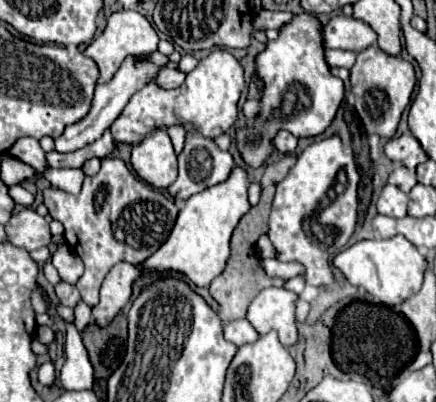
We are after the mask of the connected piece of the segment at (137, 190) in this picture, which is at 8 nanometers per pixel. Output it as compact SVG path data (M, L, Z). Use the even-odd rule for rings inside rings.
M118 157L102 159L100 171L94 177L86 177L78 195L54 187L46 187L42 193L50 215L66 229L64 239L68 247L84 263L84 275L76 287L88 307L94 307L100 301L98 293L106 273L120 261L132 265L146 261L168 239L178 217L176 203L170 197L164 197L160 189L154 189L136 177Z

